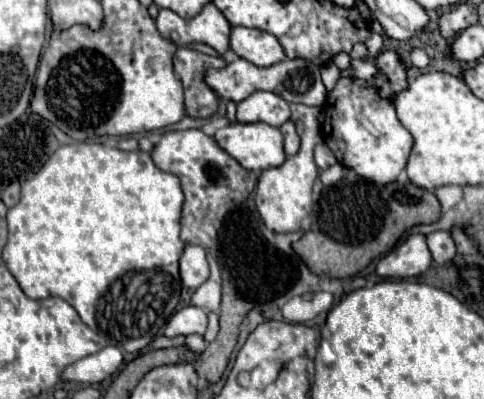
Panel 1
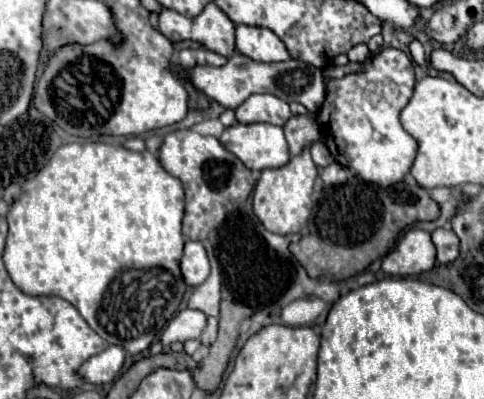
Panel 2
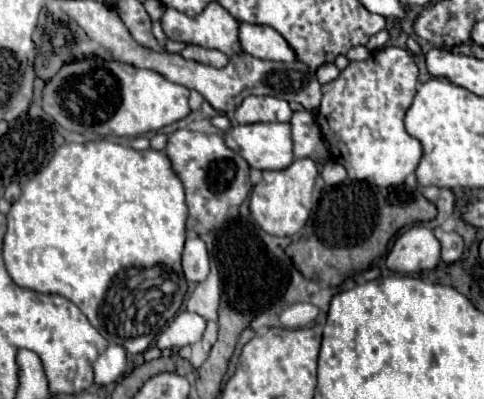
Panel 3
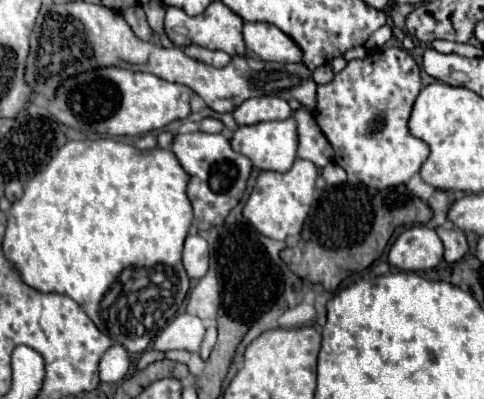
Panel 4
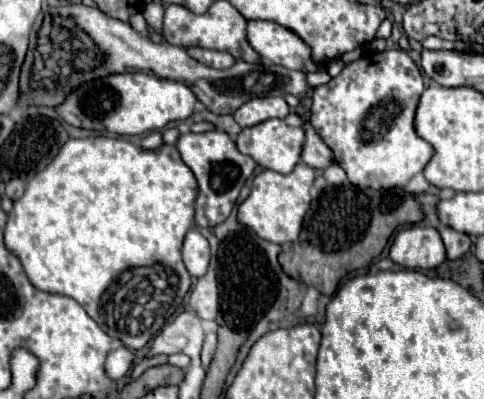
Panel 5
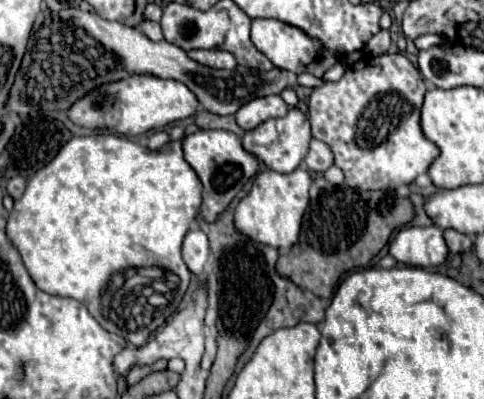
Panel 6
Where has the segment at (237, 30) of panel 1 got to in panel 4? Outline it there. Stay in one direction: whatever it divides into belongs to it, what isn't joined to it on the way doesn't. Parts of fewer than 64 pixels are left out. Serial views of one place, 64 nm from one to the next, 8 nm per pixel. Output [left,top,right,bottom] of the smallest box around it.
[244,22,302,64]

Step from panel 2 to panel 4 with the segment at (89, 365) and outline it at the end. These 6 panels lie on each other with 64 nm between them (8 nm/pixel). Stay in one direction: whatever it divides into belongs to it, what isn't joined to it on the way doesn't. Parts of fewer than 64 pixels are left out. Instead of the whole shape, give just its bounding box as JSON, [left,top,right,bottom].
[100,344,129,382]

